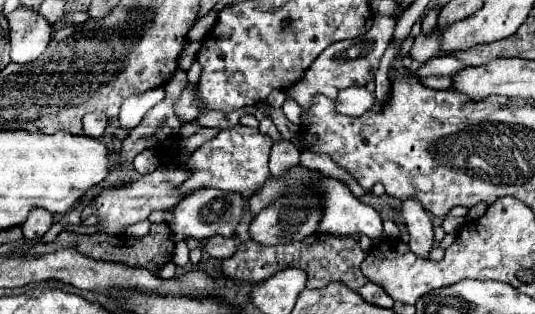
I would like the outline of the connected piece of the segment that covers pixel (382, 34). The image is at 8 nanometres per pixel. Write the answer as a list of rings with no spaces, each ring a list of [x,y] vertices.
[[[375,16],[375,22],[369,28],[369,32],[365,32],[359,38],[351,38],[351,40],[331,44],[311,64],[311,68],[305,72],[305,76],[297,84],[293,84],[287,92],[293,96],[293,100],[301,108],[307,108],[315,94],[325,94],[327,98],[335,98],[337,90],[341,90],[341,88],[365,86],[367,82],[371,82],[375,78],[375,72],[379,70],[381,58],[383,58],[387,46],[391,44],[393,30],[395,30],[395,18],[391,18],[391,16]]]

